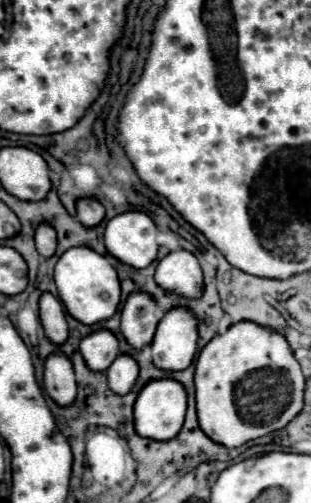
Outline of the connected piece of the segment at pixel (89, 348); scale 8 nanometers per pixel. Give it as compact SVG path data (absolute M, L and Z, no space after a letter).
M101 328L85 336L81 340L79 350L89 368L95 368L97 372L105 372L111 366L111 362L119 356L119 342L111 330Z

